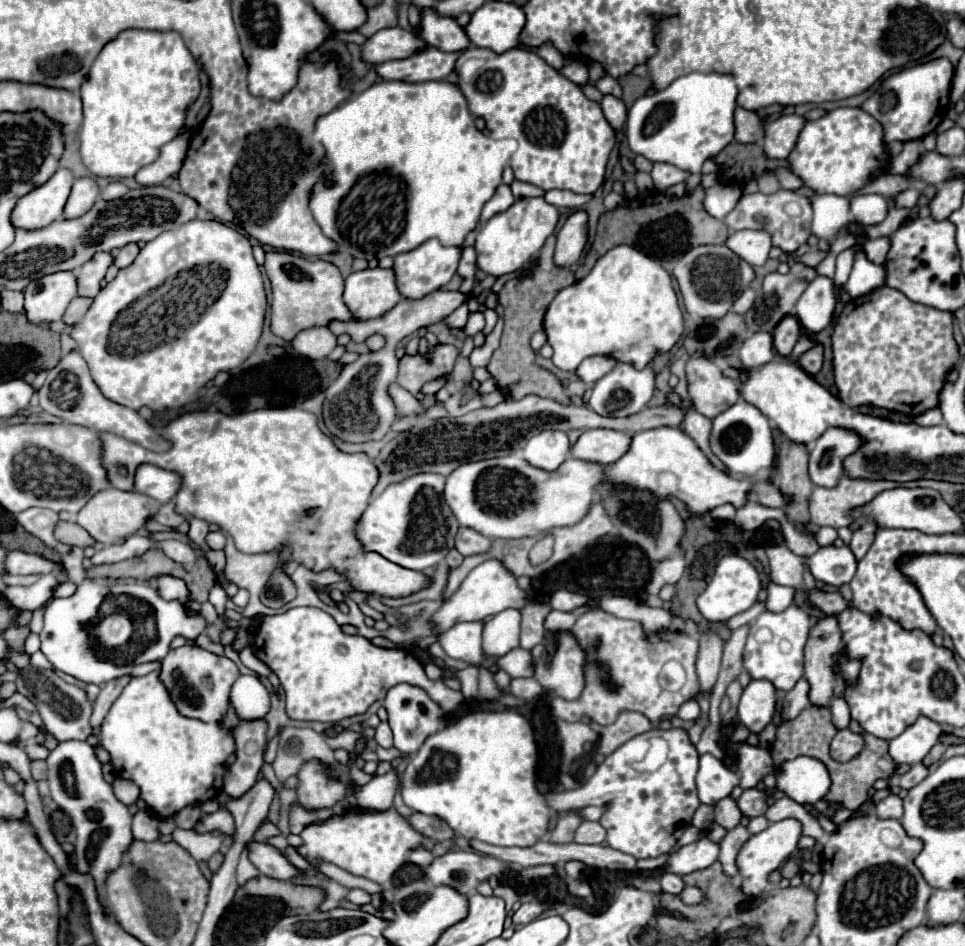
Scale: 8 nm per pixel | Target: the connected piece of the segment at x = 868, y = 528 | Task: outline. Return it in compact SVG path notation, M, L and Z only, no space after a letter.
M868 521L862 529L854 531L854 537L852 537L852 543L850 543L850 549L856 557L856 561L860 561L864 557L864 553L870 549L872 541L874 541L874 533L876 533L876 525L872 521Z

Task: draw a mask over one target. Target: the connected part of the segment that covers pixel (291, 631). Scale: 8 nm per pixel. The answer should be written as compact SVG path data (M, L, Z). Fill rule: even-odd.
M294 607L284 613L278 613L278 615L260 615L260 619L262 619L262 623L260 623L258 633L254 635L252 651L262 663L266 663L278 675L280 685L284 687L284 693L286 693L286 713L290 719L338 723L346 717L366 713L372 703L384 701L384 693L388 693L388 689L392 689L392 685L400 685L400 683L408 683L408 685L416 685L416 687L424 689L432 697L432 701L436 701L442 707L442 711L446 711L446 713L456 711L460 707L460 703L464 701L462 693L452 691L450 687L444 685L444 681L428 679L422 663L418 663L418 659L412 653L408 653L404 649L376 647L376 645L372 645L372 641L368 641L362 635L346 635L346 633L342 633L342 629L334 621L334 617L322 609ZM342 645L346 647L344 651L340 651Z

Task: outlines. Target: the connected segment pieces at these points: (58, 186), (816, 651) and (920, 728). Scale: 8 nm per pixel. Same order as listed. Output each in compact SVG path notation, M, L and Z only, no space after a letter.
M58 169L46 185L34 189L16 203L12 223L22 229L40 229L60 219L64 215L64 205L68 201L68 193L72 191L74 179L76 177L70 169Z
M836 615L822 617L812 625L804 649L804 675L810 683L808 697L812 705L830 705L834 691L832 657L836 655L840 643L842 637Z
M920 717L902 735L890 741L890 757L898 765L920 763L928 755L928 751L938 743L940 735L942 735L942 727L936 721L928 717Z

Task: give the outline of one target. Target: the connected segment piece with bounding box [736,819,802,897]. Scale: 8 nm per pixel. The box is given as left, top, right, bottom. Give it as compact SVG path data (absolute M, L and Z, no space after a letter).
M784 819L778 823L772 823L768 829L764 829L758 835L752 835L740 849L736 857L736 867L742 877L742 893L748 897L758 897L770 887L770 875L780 869L780 865L794 853L798 839L800 839L802 827L796 819Z

